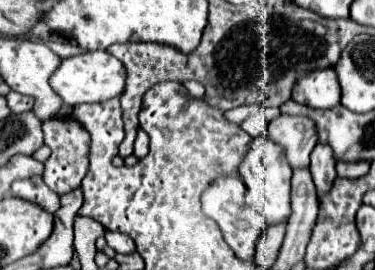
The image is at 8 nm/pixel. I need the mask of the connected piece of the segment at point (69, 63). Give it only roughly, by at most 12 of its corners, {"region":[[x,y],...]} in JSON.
{"region":[[107,50],[65,58],[51,88],[67,106],[119,98],[125,66]]}

